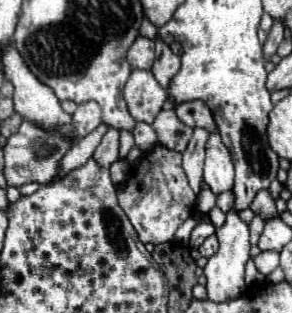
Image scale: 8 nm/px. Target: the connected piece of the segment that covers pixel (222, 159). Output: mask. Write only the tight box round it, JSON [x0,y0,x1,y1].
[204,132,234,194]

